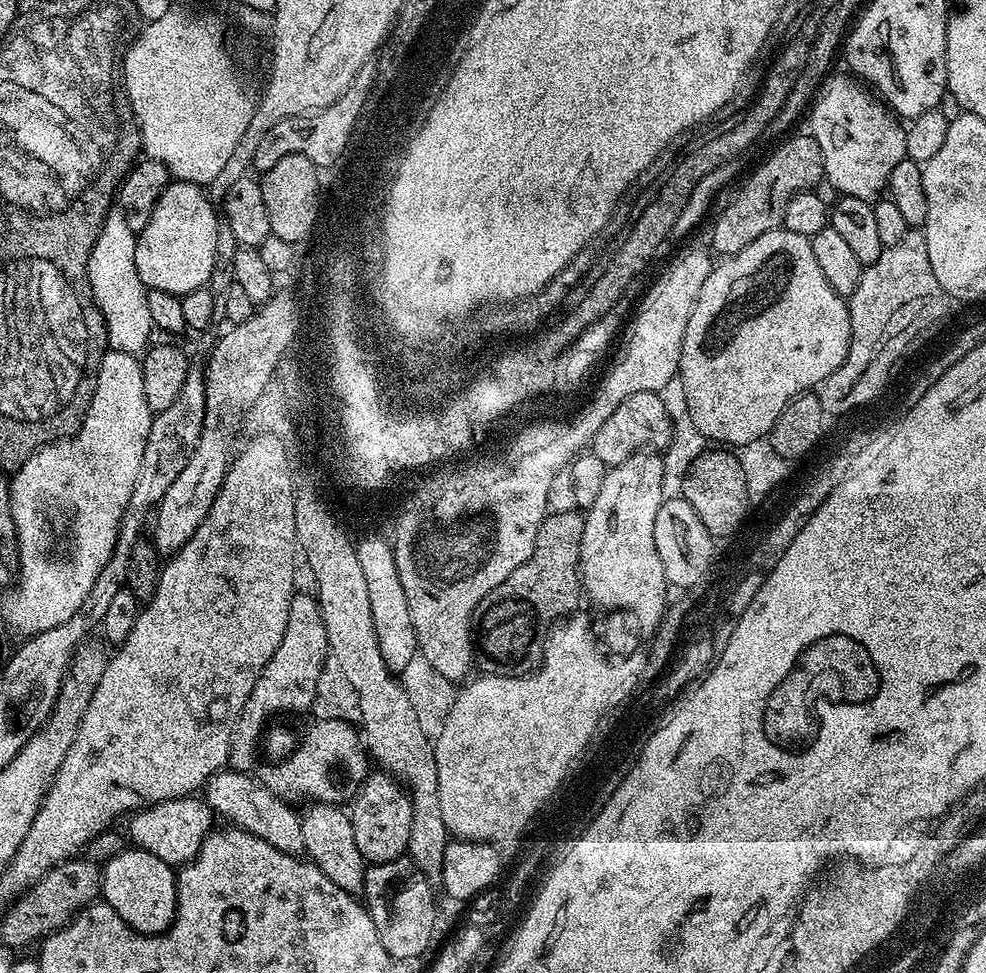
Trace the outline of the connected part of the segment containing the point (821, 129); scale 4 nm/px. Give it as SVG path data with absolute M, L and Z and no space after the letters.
M847 75L828 76L823 81L822 91L810 108L810 134L818 142L818 150L822 150L827 183L839 195L872 202L887 189L894 166L906 158L905 125L875 91L865 87L855 75Z

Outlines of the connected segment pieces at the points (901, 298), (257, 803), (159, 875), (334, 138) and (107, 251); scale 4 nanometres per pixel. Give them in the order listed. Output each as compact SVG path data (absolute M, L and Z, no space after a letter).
M909 227L908 232L894 246L885 248L878 262L865 267L862 278L858 282L858 290L847 297L850 314L850 346L842 366L834 370L818 385L818 395L824 408L832 408L836 400L840 400L840 392L860 376L860 368L868 364L868 356L872 356L872 344L880 344L880 340L888 340L896 332L896 316L912 316L932 292L936 292L934 269L930 266L930 254L926 250L926 238L919 227Z
M229 768L217 772L205 784L204 800L211 806L213 813L228 818L227 821L235 827L262 838L276 849L292 855L304 852L305 842L299 813L295 813L287 801L277 798L253 775Z
M128 846L102 868L102 900L109 904L135 932L154 936L172 925L176 917L176 872L145 848Z
M365 70L354 78L354 82L332 103L329 108L313 112L307 116L287 116L279 120L269 132L263 133L252 152L252 164L260 174L268 172L274 162L282 162L290 154L302 154L310 158L310 162L317 169L331 169L335 162L336 153L343 147L344 139L352 125L357 121L360 112L364 109L364 103L368 100L368 94L372 90L374 79L371 71Z
M109 209L87 262L88 285L91 286L92 299L99 306L104 318L104 325L107 326L108 348L114 352L132 355L141 353L147 347L150 332L154 330L150 318L148 290L138 278L134 264L136 237L120 209Z

